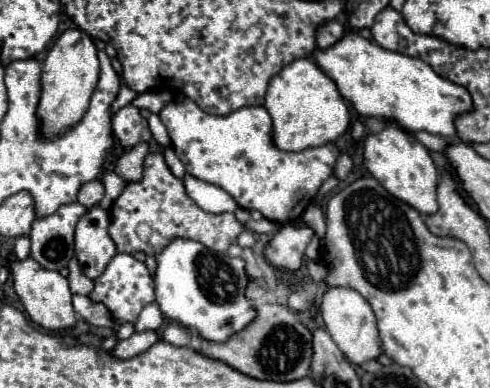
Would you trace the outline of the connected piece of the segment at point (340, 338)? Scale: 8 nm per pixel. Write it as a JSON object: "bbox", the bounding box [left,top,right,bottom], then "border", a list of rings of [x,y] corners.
{"bbox":[320,288,382,366],"border":[[[328,288],[322,298],[320,310],[322,310],[322,318],[328,334],[352,364],[360,366],[368,360],[376,360],[382,354],[376,316],[370,304],[358,292],[354,292],[352,288]]]}

